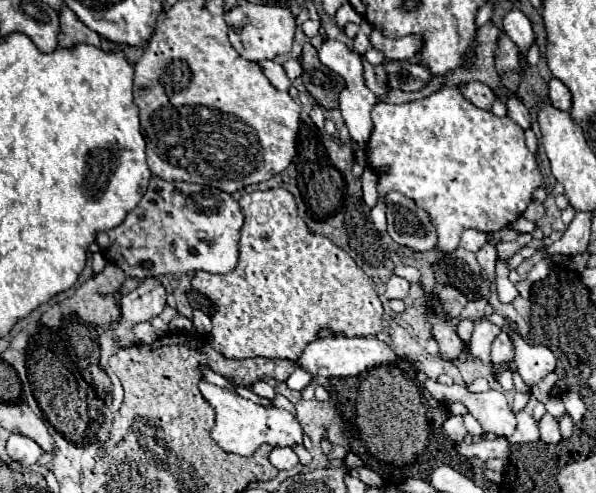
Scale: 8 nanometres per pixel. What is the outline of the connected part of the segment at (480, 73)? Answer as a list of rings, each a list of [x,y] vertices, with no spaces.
[[[487,22],[485,26],[481,26],[477,30],[477,36],[475,36],[475,42],[473,42],[473,54],[465,54],[463,58],[463,64],[443,76],[433,76],[431,82],[423,88],[423,90],[417,90],[417,92],[403,92],[403,90],[389,90],[387,96],[383,98],[383,102],[389,102],[389,104],[405,104],[405,102],[411,102],[411,100],[419,100],[419,98],[425,98],[425,96],[431,96],[433,92],[437,92],[441,86],[463,86],[467,82],[473,82],[473,80],[479,80],[483,84],[487,84],[491,90],[499,92],[499,94],[513,94],[511,90],[505,90],[501,84],[499,84],[499,78],[497,78],[497,70],[495,70],[495,50],[497,50],[497,38],[499,38],[499,30],[495,28],[493,22]]]

